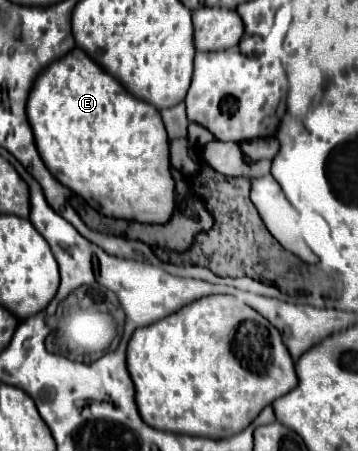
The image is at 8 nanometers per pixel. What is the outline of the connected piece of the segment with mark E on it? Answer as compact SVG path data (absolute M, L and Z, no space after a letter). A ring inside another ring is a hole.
M74 47L40 71L28 95L26 115L36 139L36 149L50 173L102 215L140 223L166 223L166 219L170 219L170 211L174 211L174 179L170 175L168 135L160 111L126 91L126 87L94 63L84 49Z

